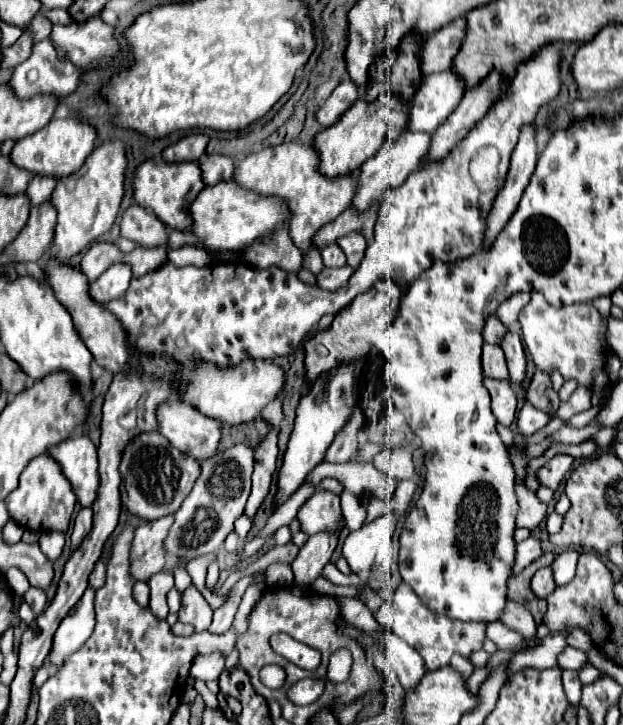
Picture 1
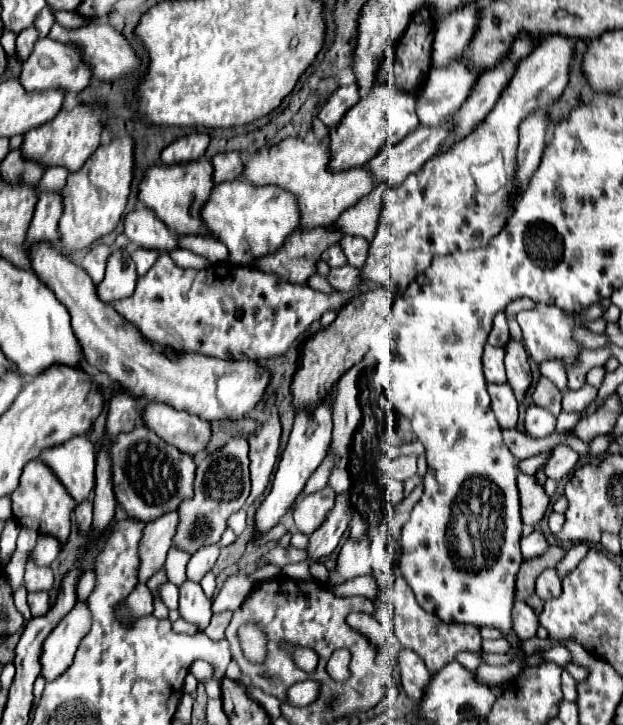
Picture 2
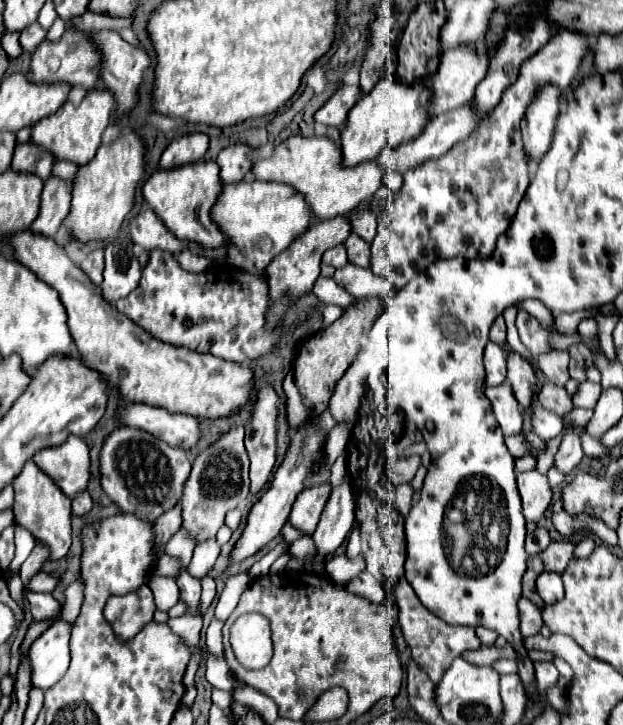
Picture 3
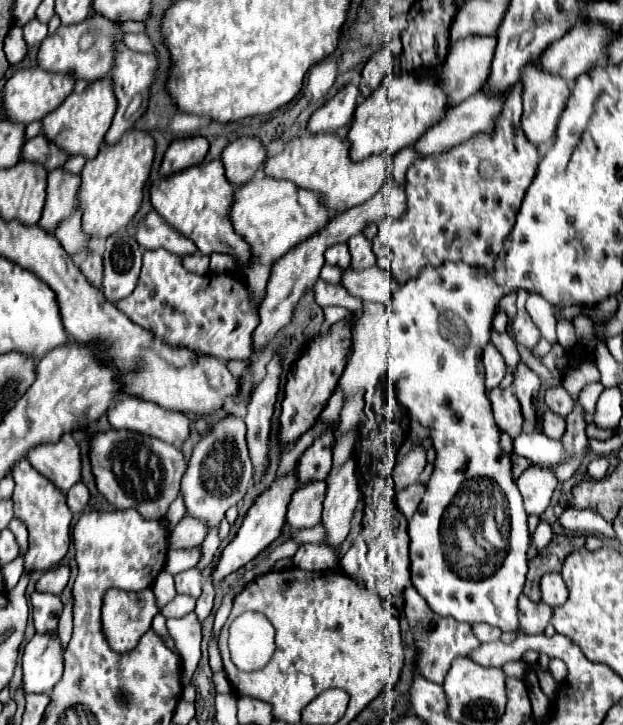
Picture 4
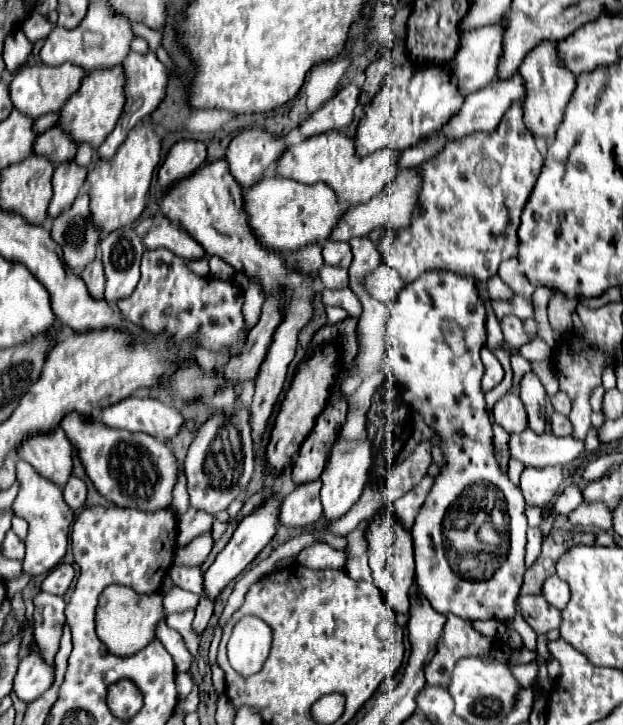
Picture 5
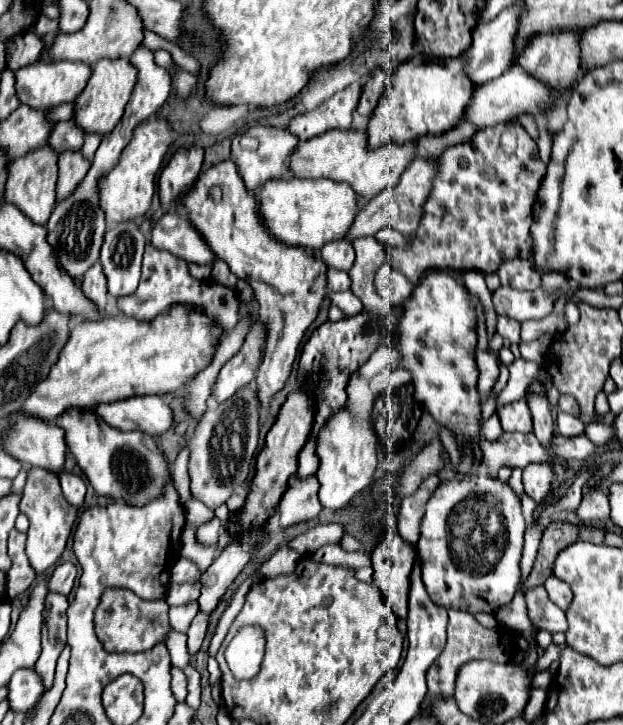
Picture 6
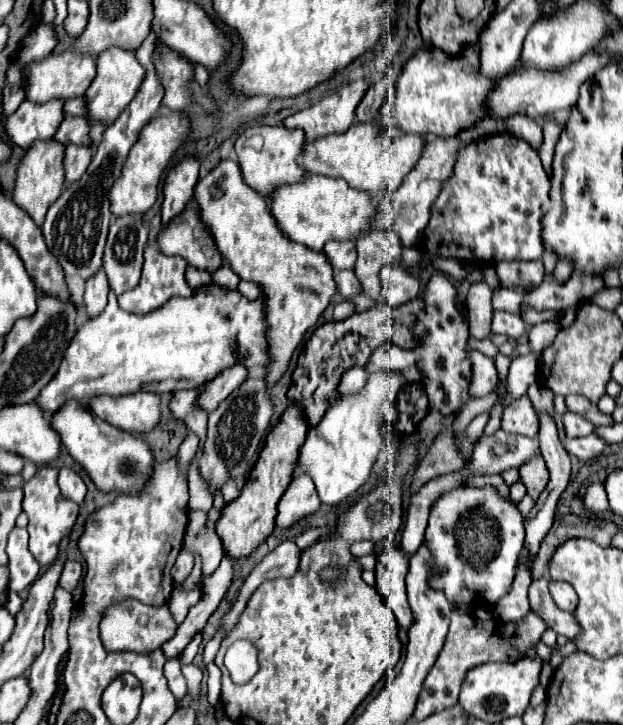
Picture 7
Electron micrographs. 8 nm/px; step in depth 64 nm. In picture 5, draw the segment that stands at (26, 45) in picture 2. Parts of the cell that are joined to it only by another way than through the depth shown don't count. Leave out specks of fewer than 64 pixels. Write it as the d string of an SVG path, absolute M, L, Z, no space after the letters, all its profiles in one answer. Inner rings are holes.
M32 12L24 22L22 22L22 30L26 34L26 38L30 42L38 42L42 38L46 38L50 34L50 30L54 28L54 24L50 24L44 16Z

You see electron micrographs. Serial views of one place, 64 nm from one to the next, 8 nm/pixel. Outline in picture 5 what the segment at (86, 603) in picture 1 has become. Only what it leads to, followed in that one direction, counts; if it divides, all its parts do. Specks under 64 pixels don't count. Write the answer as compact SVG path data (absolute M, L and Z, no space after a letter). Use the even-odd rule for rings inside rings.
M34 642L32 652L28 652L28 656L24 656L24 660L20 660L20 666L18 666L18 674L14 678L16 696L24 702L36 700L54 684L54 672L56 672L56 666L48 664L40 656L40 648Z

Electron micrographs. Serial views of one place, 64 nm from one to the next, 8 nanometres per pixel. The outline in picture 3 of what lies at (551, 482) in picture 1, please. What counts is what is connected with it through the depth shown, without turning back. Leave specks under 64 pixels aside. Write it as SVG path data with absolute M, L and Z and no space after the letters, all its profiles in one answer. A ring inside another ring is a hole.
M566 434L558 448L558 454L554 458L554 468L558 468L562 474L570 474L580 464L582 456L584 456L584 452L580 448L578 434Z

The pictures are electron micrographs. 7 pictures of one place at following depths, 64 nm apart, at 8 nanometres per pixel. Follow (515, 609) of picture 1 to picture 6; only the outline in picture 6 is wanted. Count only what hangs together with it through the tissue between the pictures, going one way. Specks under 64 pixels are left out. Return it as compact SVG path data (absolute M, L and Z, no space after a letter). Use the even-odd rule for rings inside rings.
M544 586L532 588L524 594L526 598L526 608L528 608L528 618L538 630L548 630L548 632L566 632L568 622L564 612L548 600L548 594Z

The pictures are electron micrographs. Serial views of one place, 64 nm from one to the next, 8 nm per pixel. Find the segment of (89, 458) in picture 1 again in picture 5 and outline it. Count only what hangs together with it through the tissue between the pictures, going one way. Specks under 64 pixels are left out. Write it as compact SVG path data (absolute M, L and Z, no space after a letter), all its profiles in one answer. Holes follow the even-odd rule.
M56 428L56 432L52 434L32 436L16 454L24 462L32 464L38 474L52 480L60 488L64 488L64 484L72 476L74 446L70 444L62 428Z

